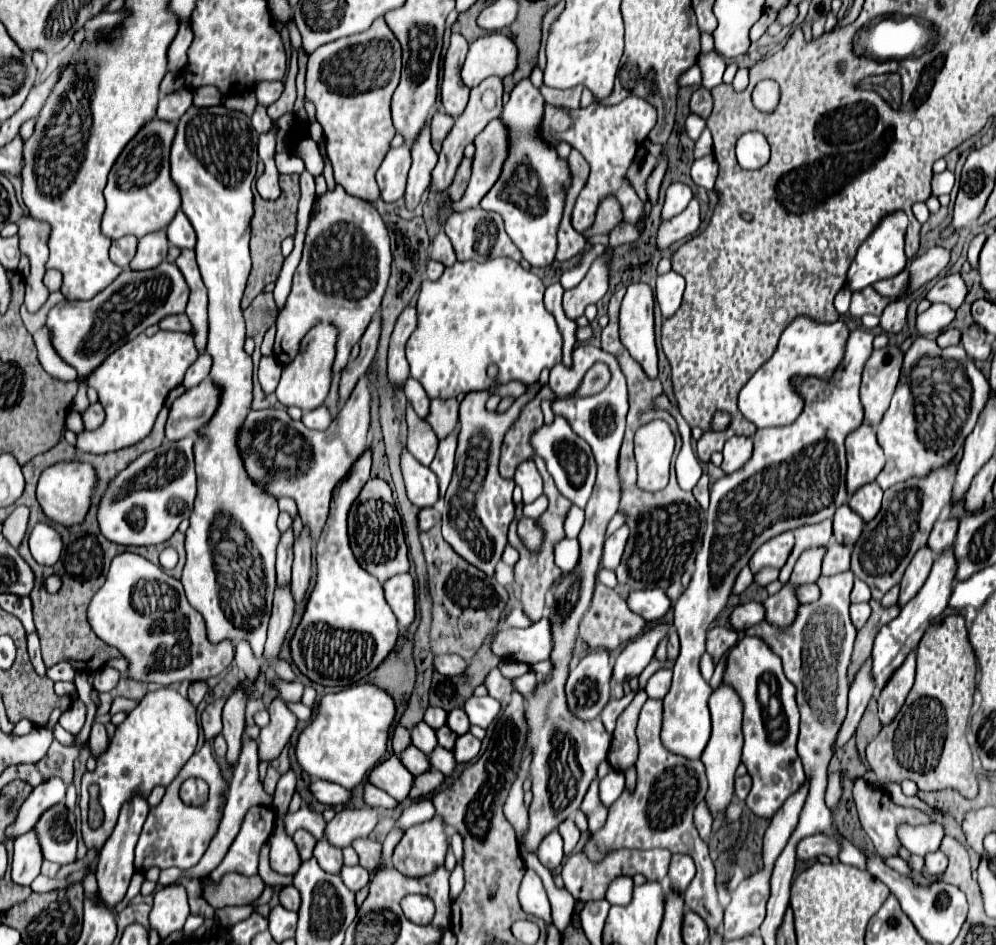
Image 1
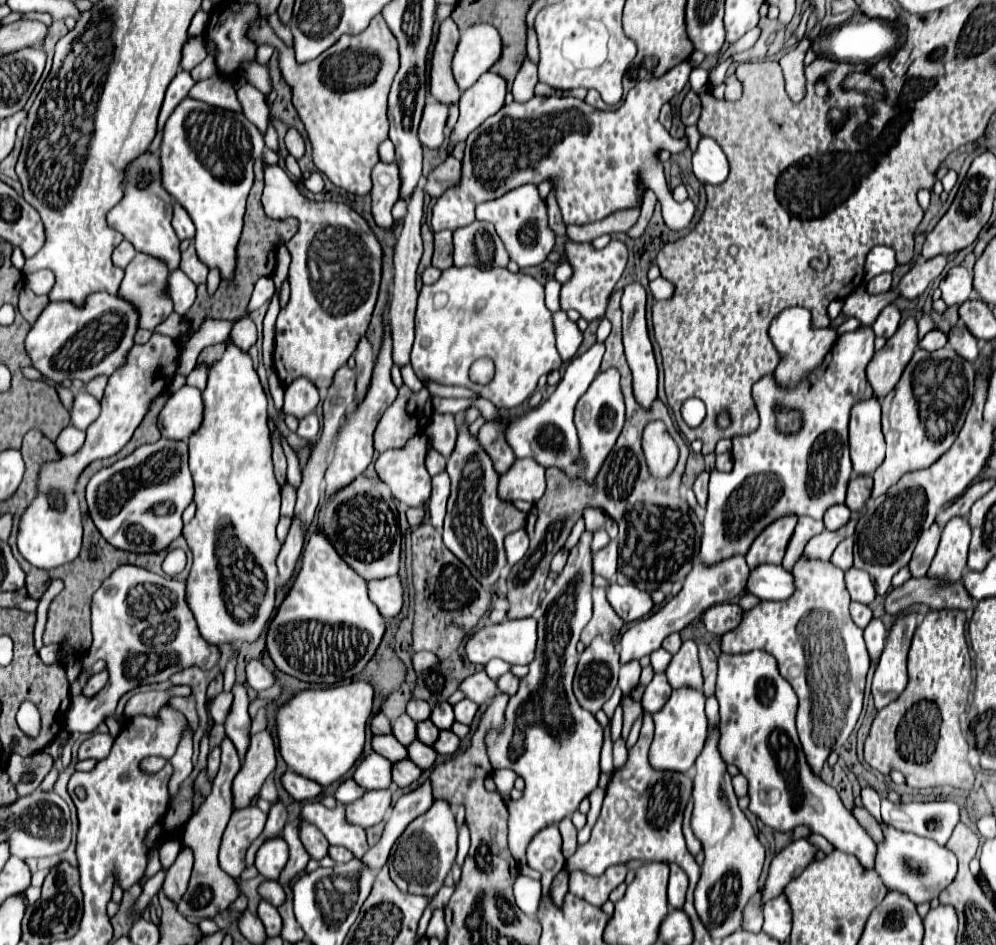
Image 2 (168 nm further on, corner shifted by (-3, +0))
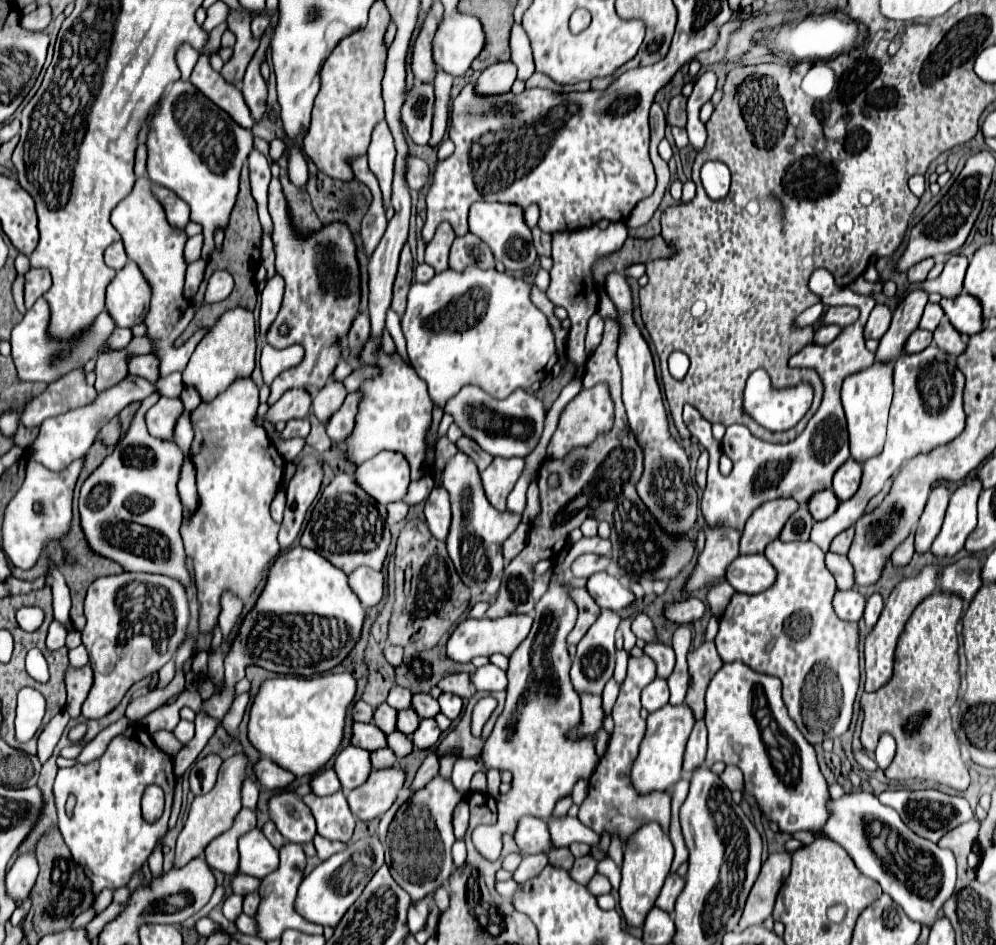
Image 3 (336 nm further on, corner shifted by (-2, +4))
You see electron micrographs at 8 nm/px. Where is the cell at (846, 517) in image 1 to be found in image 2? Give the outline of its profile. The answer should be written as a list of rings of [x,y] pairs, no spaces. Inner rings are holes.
[[[837,504],[837,506],[831,506],[827,512],[825,512],[825,528],[827,530],[837,530],[841,528],[843,524],[849,522],[849,516],[851,516],[851,510],[845,506],[845,504]]]

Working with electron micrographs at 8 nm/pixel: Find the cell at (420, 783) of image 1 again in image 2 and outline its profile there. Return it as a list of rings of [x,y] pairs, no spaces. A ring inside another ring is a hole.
[[[399,760],[393,764],[393,782],[397,786],[409,786],[421,776],[421,768],[415,766],[411,760]]]

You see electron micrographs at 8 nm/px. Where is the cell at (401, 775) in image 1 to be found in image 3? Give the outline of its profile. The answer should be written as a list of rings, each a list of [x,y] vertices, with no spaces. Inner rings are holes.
[[[348,746],[342,748],[340,754],[336,756],[334,762],[334,770],[342,782],[344,792],[364,784],[372,772],[372,764],[370,764],[370,752],[356,748],[356,746]]]

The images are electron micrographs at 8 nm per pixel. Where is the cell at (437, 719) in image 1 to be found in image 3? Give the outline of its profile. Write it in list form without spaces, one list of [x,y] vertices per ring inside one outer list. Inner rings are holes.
[[[394,686],[388,694],[388,704],[396,710],[408,710],[412,708],[412,692],[400,686]]]

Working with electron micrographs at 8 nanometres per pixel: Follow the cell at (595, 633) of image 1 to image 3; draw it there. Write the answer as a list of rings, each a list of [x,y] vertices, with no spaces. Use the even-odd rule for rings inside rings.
[[[574,588],[572,590],[572,598],[576,598],[578,604],[578,622],[574,626],[574,630],[568,636],[568,644],[578,644],[582,640],[582,636],[588,632],[588,628],[596,622],[596,618],[600,616],[600,606],[594,602],[594,598],[588,594],[586,588]]]

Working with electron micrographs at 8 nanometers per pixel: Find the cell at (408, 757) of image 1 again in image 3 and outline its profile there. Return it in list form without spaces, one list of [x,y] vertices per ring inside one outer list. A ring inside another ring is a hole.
[[[354,722],[354,726],[352,726],[352,746],[358,746],[358,748],[372,752],[372,750],[378,750],[378,748],[384,748],[386,744],[388,744],[386,734],[378,726]]]

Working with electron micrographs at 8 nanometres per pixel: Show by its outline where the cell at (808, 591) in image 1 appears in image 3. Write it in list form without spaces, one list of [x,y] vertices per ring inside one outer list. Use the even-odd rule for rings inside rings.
[[[764,554],[740,556],[728,568],[726,582],[744,594],[758,594],[776,582],[776,568]]]

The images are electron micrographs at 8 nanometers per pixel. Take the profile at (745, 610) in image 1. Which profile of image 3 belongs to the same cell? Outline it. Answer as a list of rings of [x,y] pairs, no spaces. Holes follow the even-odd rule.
[[[686,598],[682,602],[674,602],[666,606],[666,618],[678,624],[690,624],[700,620],[708,612],[708,606],[698,598]]]

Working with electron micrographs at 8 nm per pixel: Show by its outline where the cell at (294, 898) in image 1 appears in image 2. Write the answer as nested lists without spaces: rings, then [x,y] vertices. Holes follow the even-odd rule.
[[[267,880],[267,882],[261,882],[259,888],[257,888],[259,896],[267,902],[271,902],[273,906],[281,906],[285,902],[285,892],[281,888],[279,882],[273,882],[273,880]]]

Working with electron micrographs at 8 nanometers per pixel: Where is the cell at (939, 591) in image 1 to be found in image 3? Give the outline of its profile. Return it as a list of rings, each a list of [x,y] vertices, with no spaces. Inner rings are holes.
[[[976,478],[966,480],[958,486],[950,498],[950,506],[946,510],[946,518],[938,538],[932,544],[932,554],[938,558],[952,558],[958,554],[966,538],[976,528],[976,500],[980,494],[980,486],[976,486]]]

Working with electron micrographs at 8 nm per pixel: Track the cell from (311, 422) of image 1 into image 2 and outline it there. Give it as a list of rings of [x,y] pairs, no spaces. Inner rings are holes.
[[[309,414],[305,418],[299,420],[299,428],[297,428],[297,436],[303,440],[315,440],[319,434],[319,420],[315,414]]]

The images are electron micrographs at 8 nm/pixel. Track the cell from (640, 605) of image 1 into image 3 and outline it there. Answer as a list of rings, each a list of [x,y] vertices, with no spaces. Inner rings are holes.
[[[600,572],[588,578],[588,592],[592,594],[592,598],[600,608],[606,608],[612,612],[620,612],[636,600],[630,588],[622,586],[616,576],[610,576],[606,572]]]

